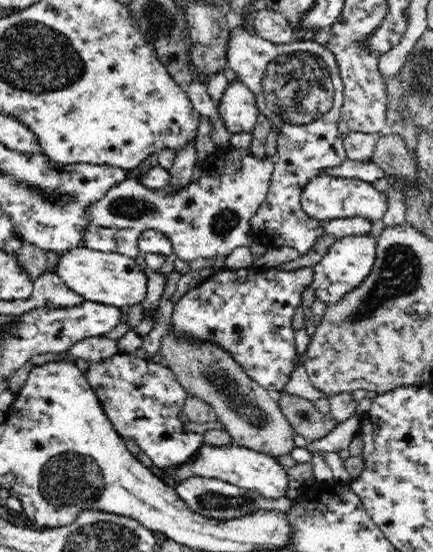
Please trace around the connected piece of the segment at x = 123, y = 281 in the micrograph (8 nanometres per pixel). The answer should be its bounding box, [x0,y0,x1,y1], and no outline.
[53,246,148,309]

